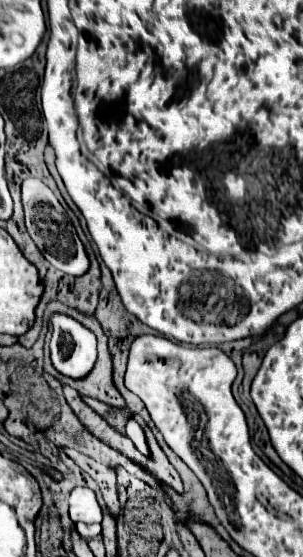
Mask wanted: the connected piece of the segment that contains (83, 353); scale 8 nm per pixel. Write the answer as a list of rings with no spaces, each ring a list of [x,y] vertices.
[[[64,313],[50,315],[52,365],[66,377],[80,379],[90,373],[96,361],[96,337],[80,321]]]

